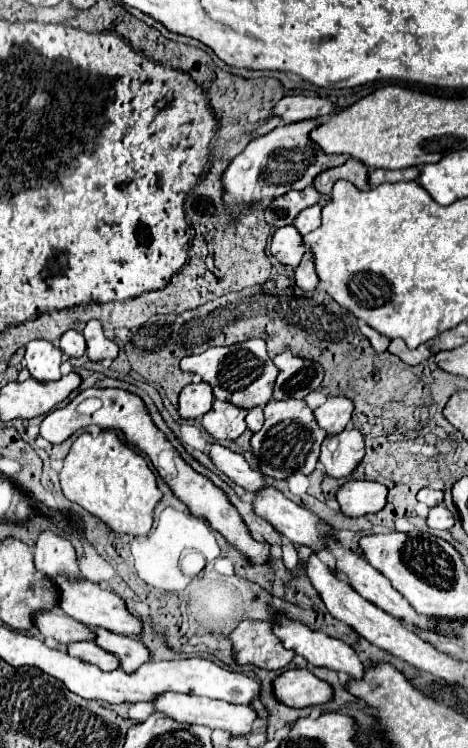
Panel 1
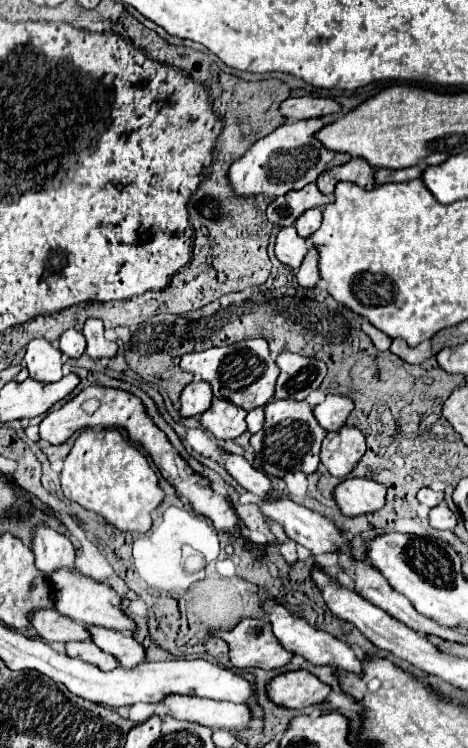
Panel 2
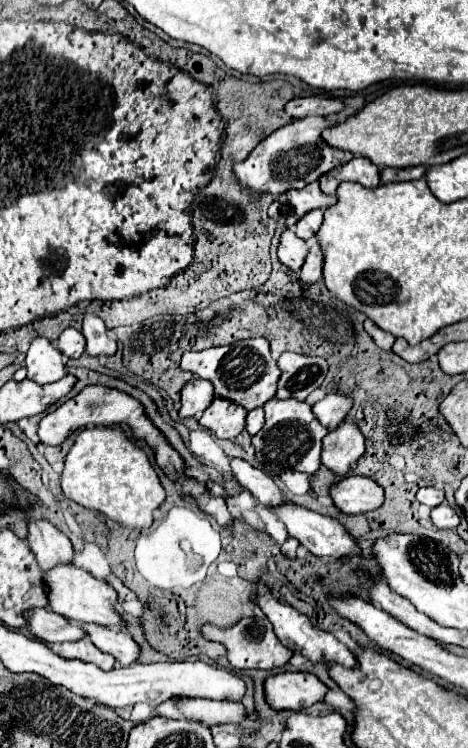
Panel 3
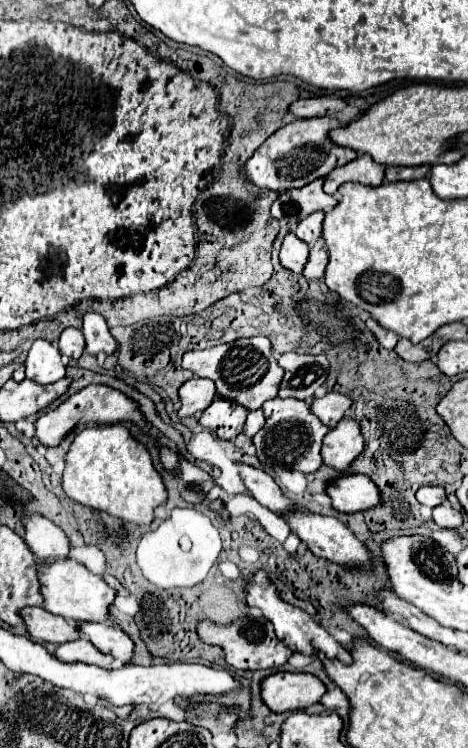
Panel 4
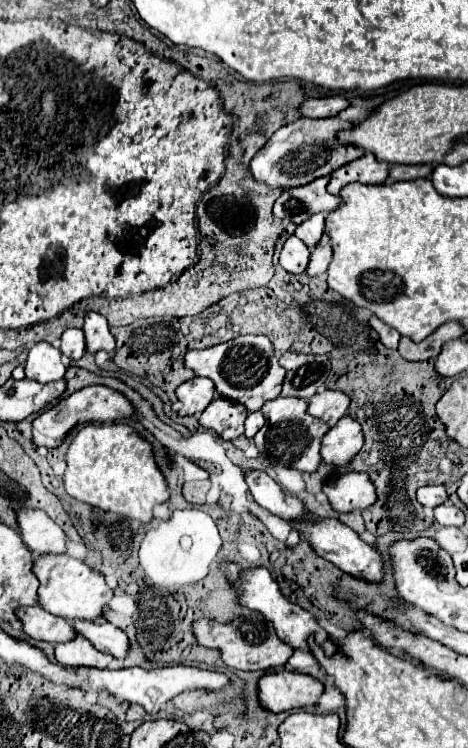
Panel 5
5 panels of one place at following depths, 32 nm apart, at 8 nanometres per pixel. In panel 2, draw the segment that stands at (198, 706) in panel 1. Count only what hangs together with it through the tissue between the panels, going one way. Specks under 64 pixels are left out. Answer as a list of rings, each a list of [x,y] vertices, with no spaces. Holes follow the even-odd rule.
[[[168,696],[162,704],[170,706],[174,718],[196,722],[208,728],[232,728],[232,730],[246,730],[250,722],[250,710],[246,704],[232,704],[232,702],[218,702],[208,698],[196,696]]]

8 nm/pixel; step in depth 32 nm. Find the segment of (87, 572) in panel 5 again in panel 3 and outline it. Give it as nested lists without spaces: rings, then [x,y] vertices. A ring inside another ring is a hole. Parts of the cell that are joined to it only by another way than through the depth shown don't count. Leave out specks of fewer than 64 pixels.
[[[74,562],[58,564],[56,568],[50,568],[48,572],[44,572],[44,584],[48,592],[48,608],[52,612],[68,620],[72,618],[76,622],[96,622],[96,624],[108,624],[118,628],[124,626],[122,618],[112,608],[116,604],[116,590],[108,586],[104,580],[98,580],[90,572],[78,568]]]

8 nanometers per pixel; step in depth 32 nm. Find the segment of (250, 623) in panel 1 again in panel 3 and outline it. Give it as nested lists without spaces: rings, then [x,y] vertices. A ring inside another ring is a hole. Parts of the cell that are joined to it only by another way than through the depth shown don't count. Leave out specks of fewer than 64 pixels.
[[[242,618],[240,622],[236,622],[230,628],[218,628],[212,624],[204,624],[202,636],[210,642],[220,642],[226,648],[228,662],[236,670],[246,670],[246,668],[274,670],[274,668],[284,666],[292,658],[292,650],[288,650],[288,648],[284,648],[284,644],[280,644],[268,618]]]

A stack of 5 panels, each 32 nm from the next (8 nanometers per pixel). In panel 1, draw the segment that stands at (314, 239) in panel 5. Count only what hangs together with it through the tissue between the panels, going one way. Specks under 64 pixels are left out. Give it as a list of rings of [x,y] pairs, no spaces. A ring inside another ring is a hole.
[[[316,204],[316,206],[306,208],[304,212],[298,214],[298,218],[294,220],[294,226],[302,236],[306,236],[308,232],[312,232],[312,230],[316,230],[320,226],[320,210],[322,210],[322,206]]]

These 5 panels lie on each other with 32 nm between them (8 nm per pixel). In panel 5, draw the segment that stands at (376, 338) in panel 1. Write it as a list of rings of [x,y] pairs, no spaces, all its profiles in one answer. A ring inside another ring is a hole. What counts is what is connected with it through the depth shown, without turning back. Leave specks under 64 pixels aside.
[[[372,318],[370,320],[370,326],[380,334],[380,340],[382,340],[382,344],[386,346],[386,348],[398,348],[398,342],[400,342],[400,334],[394,330],[394,328],[390,328],[388,324],[384,324],[380,318]]]

